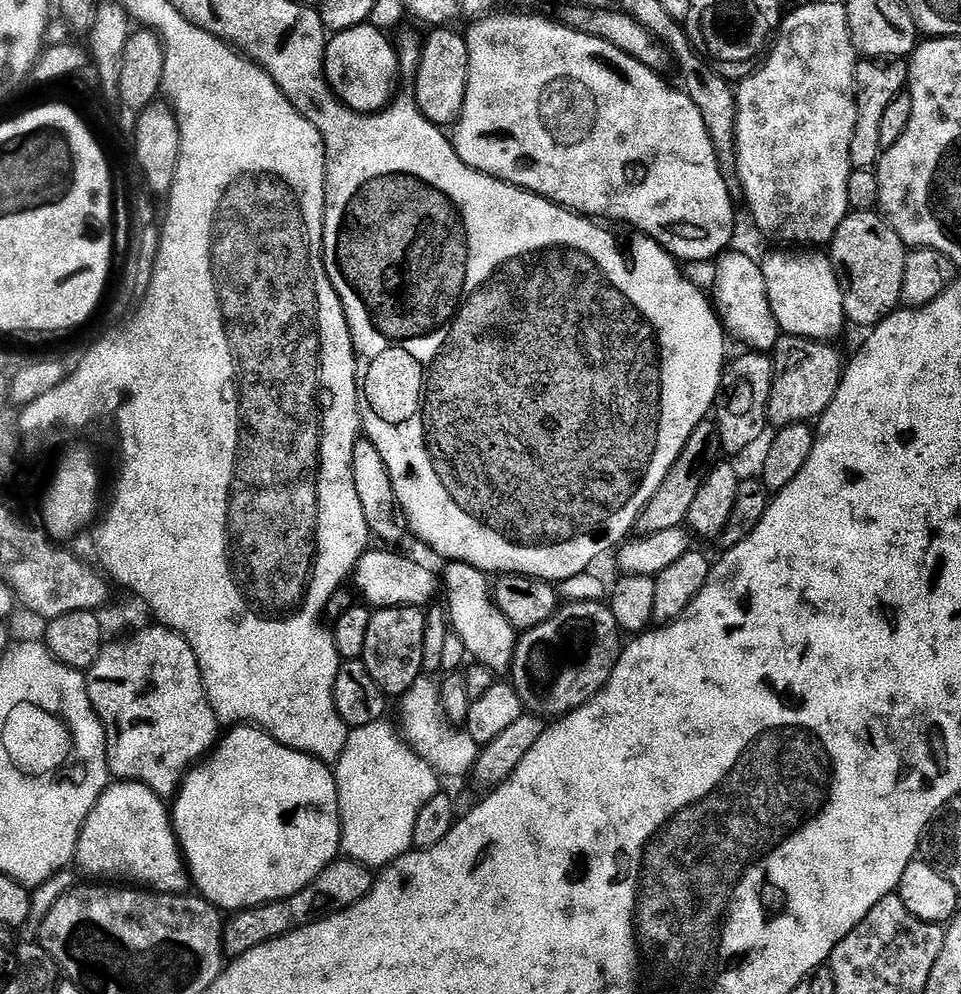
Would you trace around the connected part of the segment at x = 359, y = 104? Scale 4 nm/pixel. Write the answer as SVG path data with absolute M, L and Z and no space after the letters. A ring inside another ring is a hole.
M369 22L335 33L324 45L324 76L345 108L376 114L389 103L388 79L397 75L397 49Z

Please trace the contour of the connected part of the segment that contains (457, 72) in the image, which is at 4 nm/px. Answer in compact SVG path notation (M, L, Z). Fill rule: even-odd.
M436 26L429 31L432 33L429 34L428 41L423 41L420 65L417 68L416 98L420 114L437 126L455 125L466 98L468 51L461 33L451 32L450 29L448 26Z

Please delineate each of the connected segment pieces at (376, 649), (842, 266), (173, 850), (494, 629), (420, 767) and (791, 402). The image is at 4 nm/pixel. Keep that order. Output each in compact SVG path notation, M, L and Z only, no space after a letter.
M416 606L381 608L373 613L370 629L366 634L366 646L362 659L385 697L404 696L406 690L410 690L410 686L414 686L414 682L421 679L426 624L427 615Z
M849 211L832 239L830 259L844 292L844 315L851 323L853 320L868 330L901 307L902 274L906 272L908 254L902 238L879 211Z
M112 782L104 789L104 792L98 798L98 802L94 806L94 810L90 810L90 814L86 818L86 822L80 827L80 837L78 838L78 846L76 847L75 863L80 864L80 868L84 872L89 872L92 876L101 876L104 882L119 882L124 886L139 886L144 890L153 892L163 892L165 894L184 894L190 888L190 873L186 867L183 851L180 847L180 841L176 838L176 830L172 823L172 817L169 809L164 809L165 801L156 793L152 792L144 784L133 784L131 782Z
M449 563L442 572L442 584L448 587L448 606L446 616L450 621L451 631L462 638L465 653L475 663L489 668L493 674L507 673L512 666L514 650L518 639L518 629L502 614L496 605L494 588L489 577L479 568L469 564Z
M387 719L376 720L372 724L367 724L361 728L353 728L348 733L348 741L346 742L346 750L342 750L339 760L334 764L334 775L336 778L336 789L338 790L338 806L340 807L340 843L342 852L347 859L356 860L359 864L365 864L367 868L373 870L383 870L397 860L400 856L404 856L407 852L413 851L414 845L414 826L418 822L418 814L422 814L422 806L426 806L426 802L430 802L430 798L434 798L441 791L441 777L430 767L427 762L416 752L415 748L405 739L403 735L392 724L388 724Z
M781 335L774 349L775 355L784 360L800 360L789 366L785 372L777 371L772 381L772 389L768 398L768 415L766 417L773 429L779 430L791 424L802 424L819 418L830 406L834 394L840 385L842 363L840 356L828 342L802 340L799 336Z

